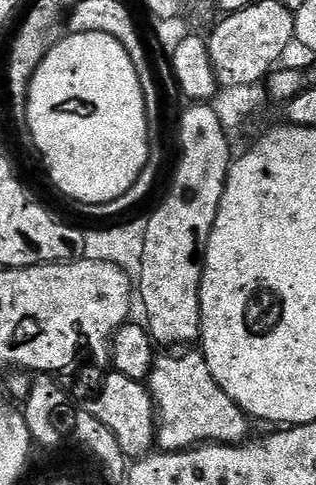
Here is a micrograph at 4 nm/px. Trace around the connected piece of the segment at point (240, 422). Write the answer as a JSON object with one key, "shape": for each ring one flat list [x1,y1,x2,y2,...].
{"shape":[[202,352,180,353,183,353,180,357,156,356,151,366,149,388,151,398,155,400,158,448,164,453,181,453,208,443,237,445,246,442,249,418,242,407,221,391]]}

